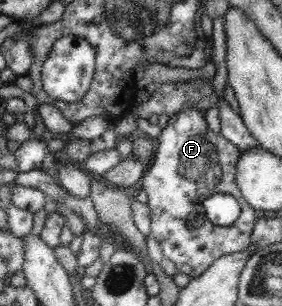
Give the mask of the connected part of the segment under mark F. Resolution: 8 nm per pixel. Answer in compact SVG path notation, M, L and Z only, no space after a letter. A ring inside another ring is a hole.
M184 106L178 114L169 117L167 124L156 137L156 151L153 151L152 164L144 170L140 178L140 190L146 193L145 204L150 208L152 239L162 248L162 256L171 261L177 273L195 278L204 273L216 259L232 253L246 251L248 239L253 233L252 225L256 221L254 208L246 203L237 186L236 173L238 148L220 134L208 130L204 117L194 106ZM214 193L228 194L239 203L240 213L232 226L221 228L206 219L202 201Z

